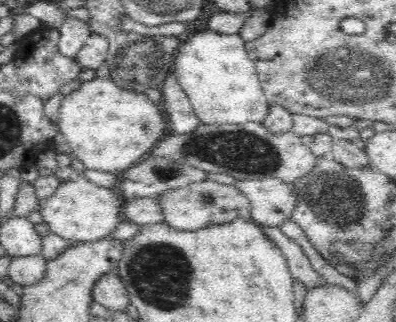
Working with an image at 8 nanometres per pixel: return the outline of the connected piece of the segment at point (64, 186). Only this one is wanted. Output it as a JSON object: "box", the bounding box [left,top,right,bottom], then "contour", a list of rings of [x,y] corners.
{"box":[38,176,126,242],"contour":[[[75,176],[63,181],[51,198],[38,202],[38,209],[50,233],[71,242],[95,242],[109,237],[124,221],[122,210],[126,201],[116,188],[99,187],[84,176]]]}

